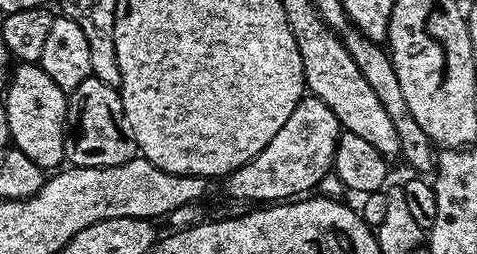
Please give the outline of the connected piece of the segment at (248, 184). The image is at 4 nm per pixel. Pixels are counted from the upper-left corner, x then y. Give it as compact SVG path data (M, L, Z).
M302 97L301 103L287 116L287 124L271 136L271 144L238 170L232 170L224 179L225 190L237 202L249 204L276 204L316 191L326 174L333 169L337 140L343 131L335 112L319 99Z

